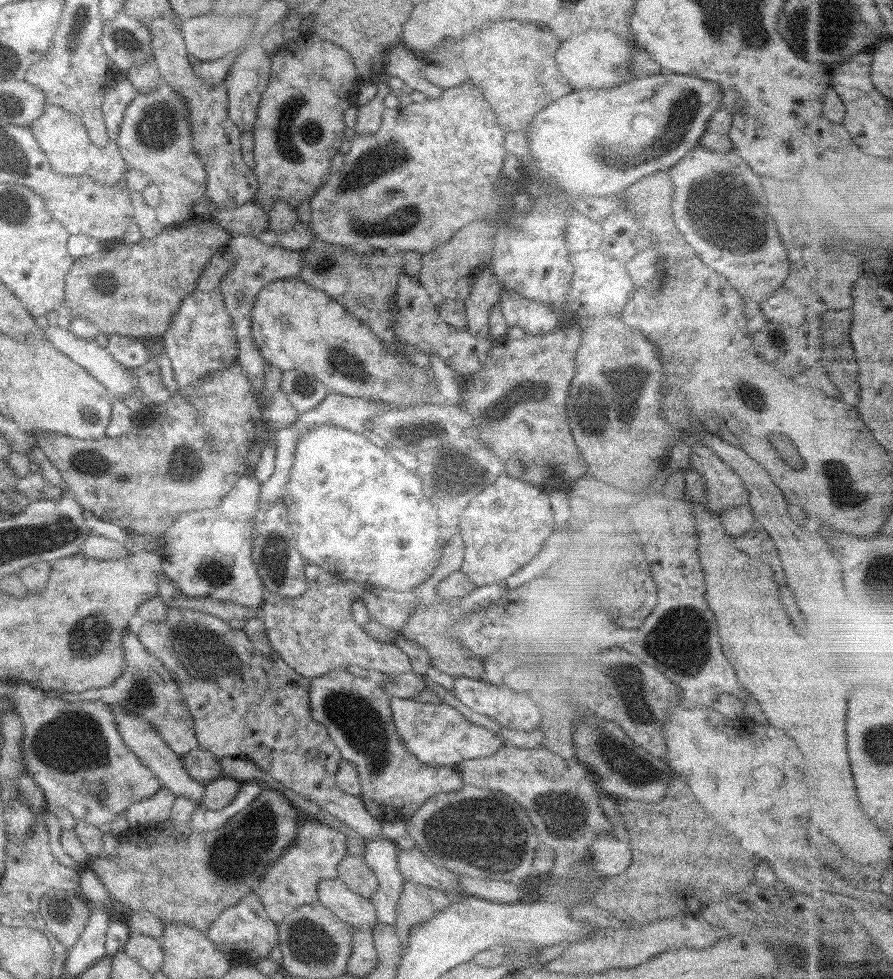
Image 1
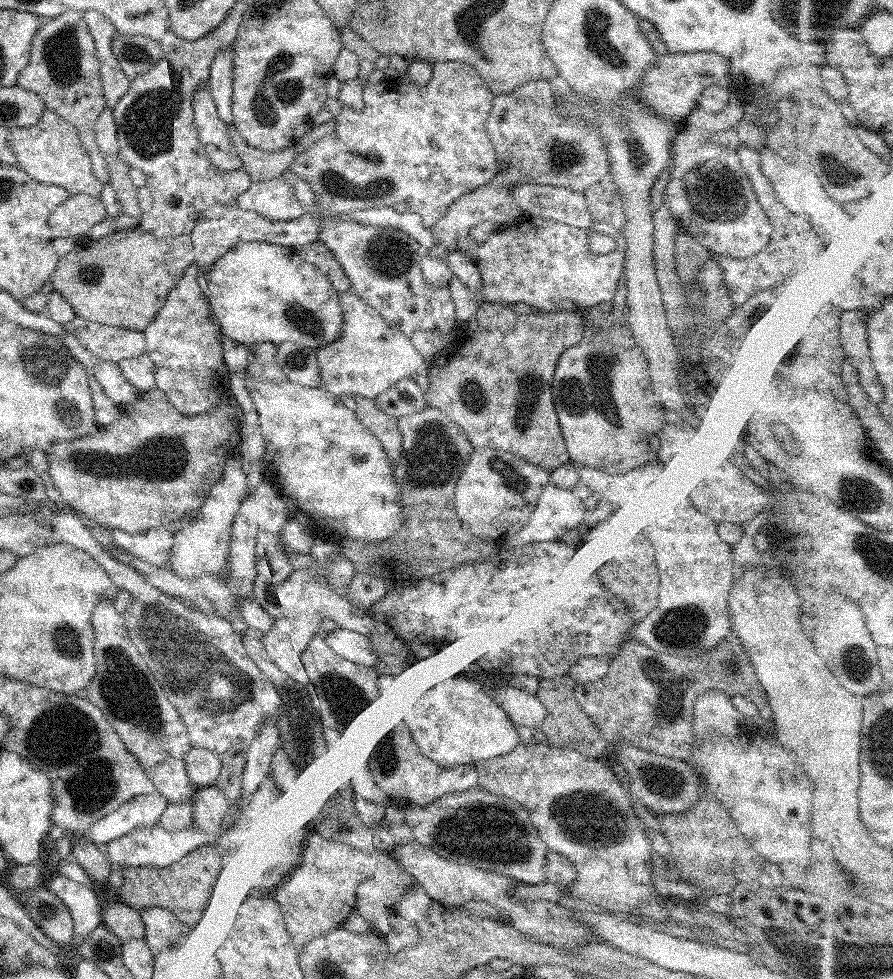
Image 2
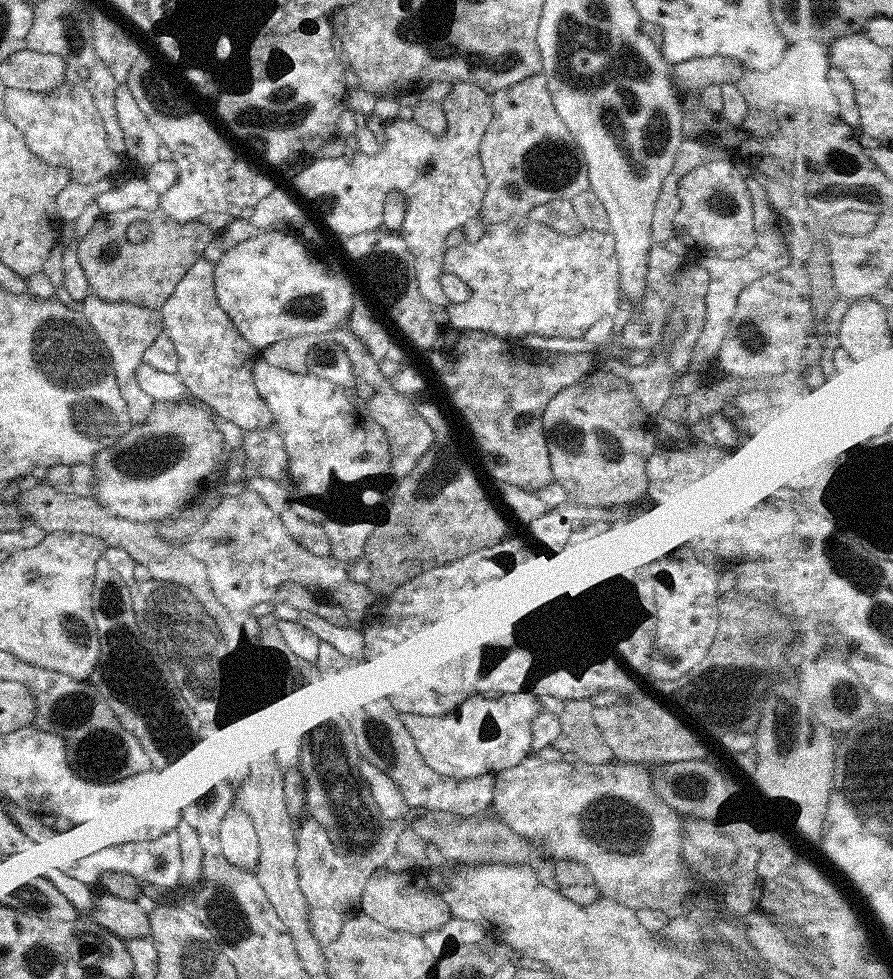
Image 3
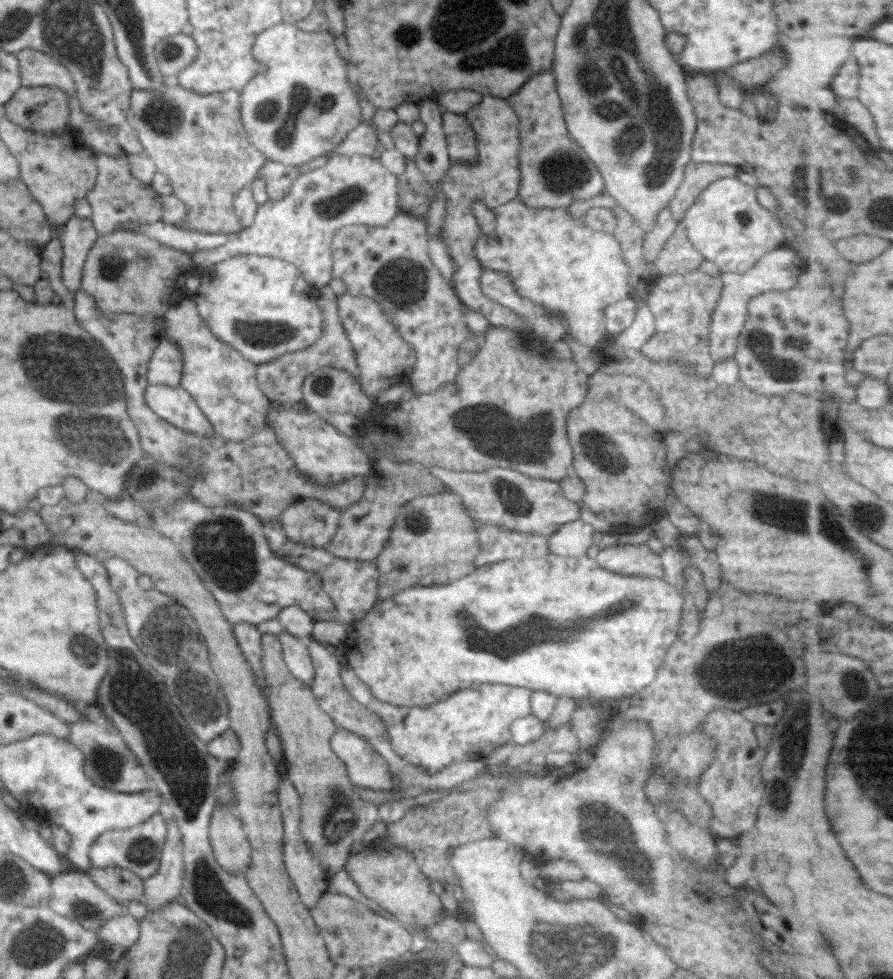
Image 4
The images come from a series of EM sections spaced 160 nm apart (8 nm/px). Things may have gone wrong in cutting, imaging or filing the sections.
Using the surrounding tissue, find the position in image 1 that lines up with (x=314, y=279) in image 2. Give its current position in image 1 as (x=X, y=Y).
(x=333, y=309)

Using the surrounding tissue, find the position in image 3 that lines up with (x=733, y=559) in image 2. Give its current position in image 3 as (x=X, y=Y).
(x=725, y=588)

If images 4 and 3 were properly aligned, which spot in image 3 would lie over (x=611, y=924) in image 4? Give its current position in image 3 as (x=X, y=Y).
(x=630, y=926)

